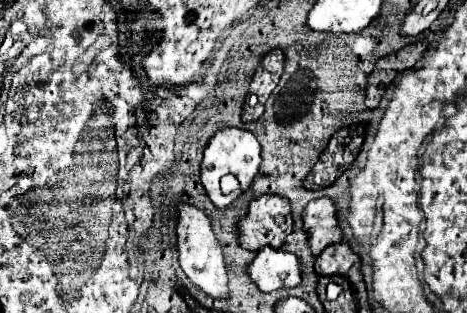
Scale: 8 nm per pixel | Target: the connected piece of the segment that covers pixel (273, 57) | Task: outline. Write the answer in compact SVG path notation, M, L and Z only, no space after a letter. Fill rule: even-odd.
M273 49L265 55L261 65L257 67L259 75L283 75L285 69L285 53L281 49Z

